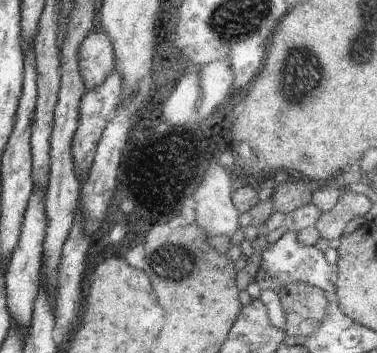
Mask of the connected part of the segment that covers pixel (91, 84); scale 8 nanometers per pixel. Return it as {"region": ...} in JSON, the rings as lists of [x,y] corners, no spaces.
{"region":[[[90,31],[79,44],[78,70],[86,92],[98,88],[115,70],[115,55],[105,32]]]}

